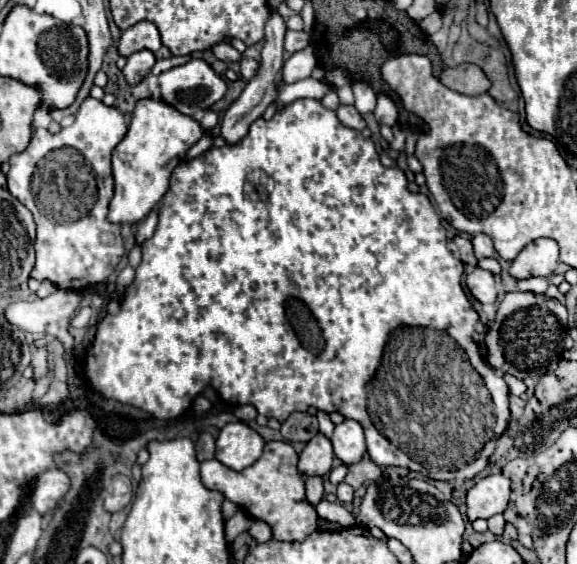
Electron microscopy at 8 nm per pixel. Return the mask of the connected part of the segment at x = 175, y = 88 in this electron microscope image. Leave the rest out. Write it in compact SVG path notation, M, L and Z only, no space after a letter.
M191 59L159 75L161 99L183 115L195 115L197 109L209 109L227 93L227 83L203 59Z

